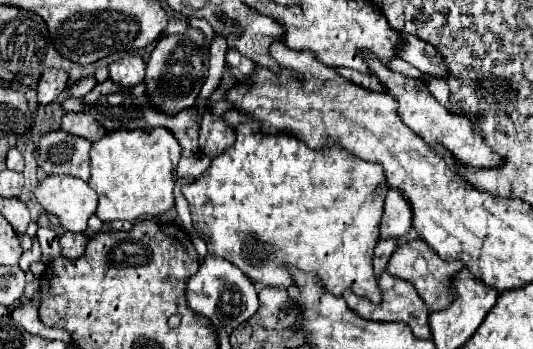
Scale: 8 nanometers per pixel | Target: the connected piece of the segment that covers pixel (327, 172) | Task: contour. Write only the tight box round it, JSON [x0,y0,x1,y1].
[183,122,387,304]

